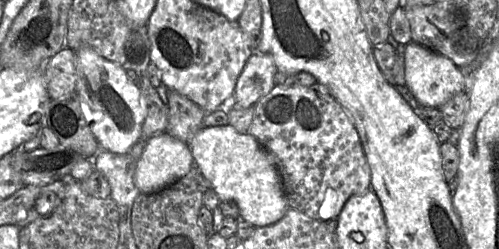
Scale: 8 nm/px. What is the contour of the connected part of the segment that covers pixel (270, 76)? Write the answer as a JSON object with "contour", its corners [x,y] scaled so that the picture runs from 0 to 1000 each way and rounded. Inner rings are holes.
{"contour":[[[509,205],[473,329],[467,418],[483,434],[509,430],[549,353],[555,285],[543,221]]]}

